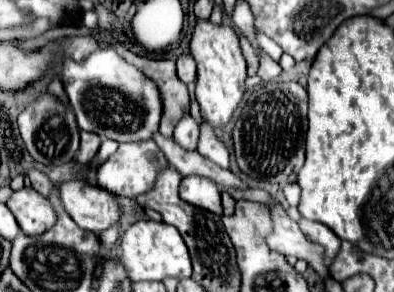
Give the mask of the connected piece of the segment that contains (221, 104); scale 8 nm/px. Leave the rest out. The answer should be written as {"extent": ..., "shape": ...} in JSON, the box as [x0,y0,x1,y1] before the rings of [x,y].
{"extent":[191,20,245,128],"shape":[[[197,20],[193,36],[191,36],[191,56],[197,64],[197,82],[195,82],[195,98],[201,106],[201,114],[207,124],[213,128],[225,126],[237,104],[245,94],[245,58],[239,48],[239,34],[229,24],[213,24],[211,20]]]}

